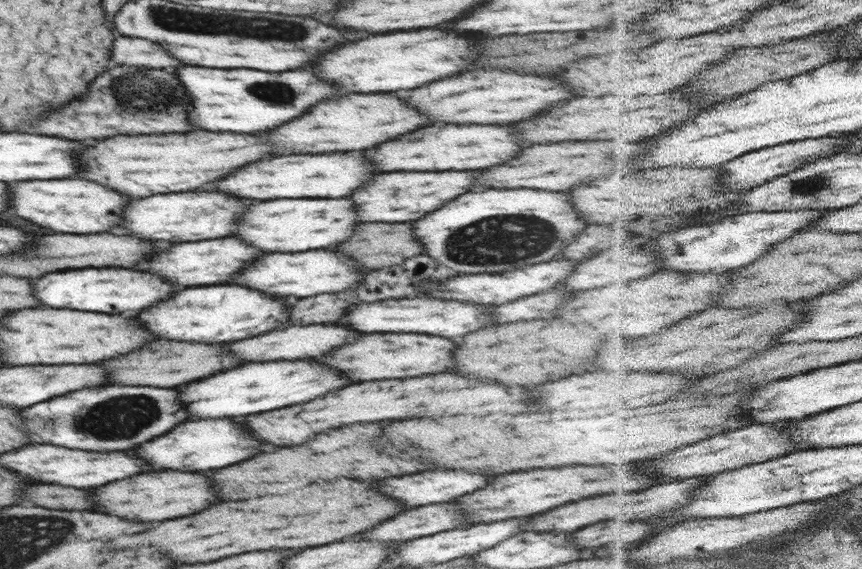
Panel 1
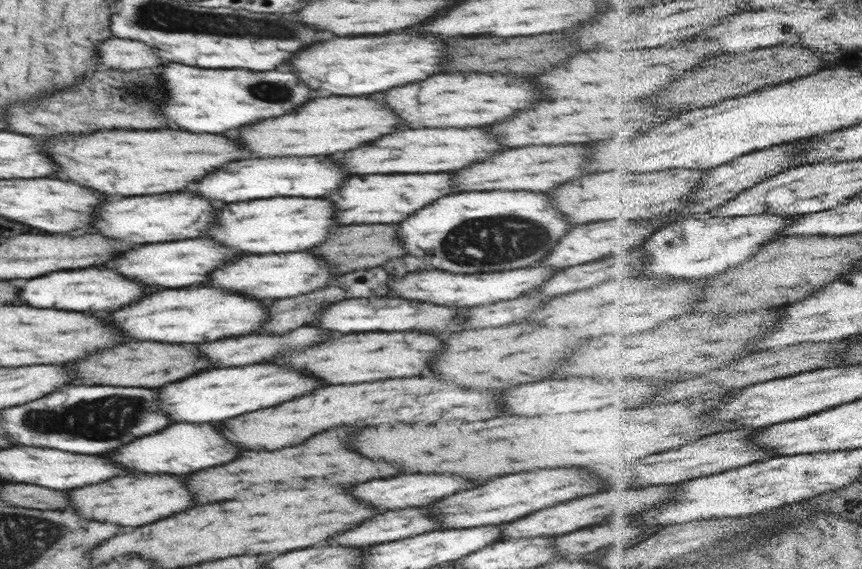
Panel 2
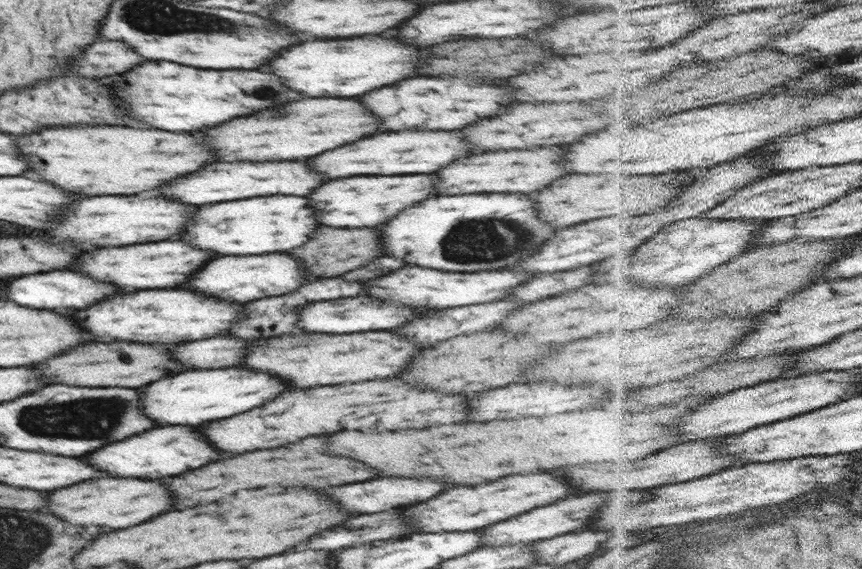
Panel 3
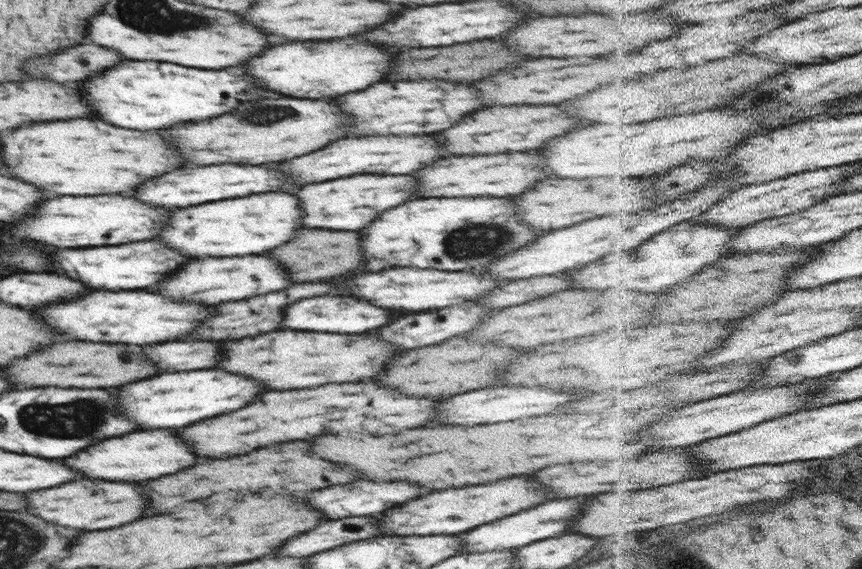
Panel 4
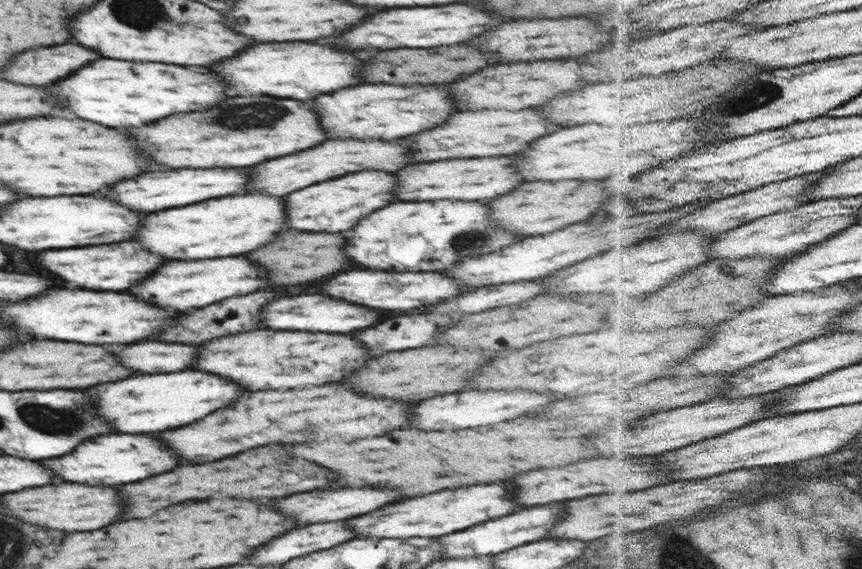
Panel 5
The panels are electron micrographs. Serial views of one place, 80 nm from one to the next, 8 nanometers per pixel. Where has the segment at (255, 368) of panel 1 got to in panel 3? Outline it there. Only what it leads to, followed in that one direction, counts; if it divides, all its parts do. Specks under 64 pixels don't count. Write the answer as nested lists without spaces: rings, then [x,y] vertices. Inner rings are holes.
[[[218,368],[188,370],[170,378],[162,378],[160,382],[152,382],[150,386],[142,386],[138,390],[142,390],[142,412],[156,424],[198,426],[208,420],[230,418],[234,414],[262,406],[268,400],[274,400],[278,394],[290,390],[290,386],[262,372],[242,368]]]

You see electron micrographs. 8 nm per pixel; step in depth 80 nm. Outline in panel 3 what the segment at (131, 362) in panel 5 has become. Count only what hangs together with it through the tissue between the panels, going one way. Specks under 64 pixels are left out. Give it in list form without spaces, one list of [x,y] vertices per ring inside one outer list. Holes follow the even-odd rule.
[[[210,338],[200,342],[176,344],[172,356],[184,364],[184,368],[228,368],[238,364],[244,356],[248,342],[240,338]]]

